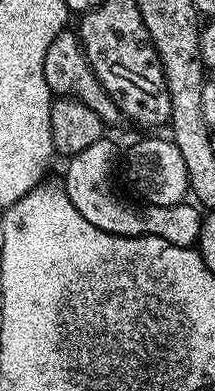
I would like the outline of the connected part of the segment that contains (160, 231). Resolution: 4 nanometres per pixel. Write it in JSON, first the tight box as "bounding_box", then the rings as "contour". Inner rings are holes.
{"bounding_box":[62,135,198,247],"contour":[[[104,135],[97,142],[90,143],[84,151],[67,158],[68,170],[64,173],[62,184],[70,203],[74,203],[85,219],[94,223],[94,227],[107,233],[116,233],[119,237],[155,235],[178,247],[195,246],[198,238],[195,232],[179,233],[176,230],[180,225],[180,217],[175,208],[147,203],[135,205],[132,201],[123,201],[112,190],[112,164],[116,161],[116,145],[109,137]]]}

